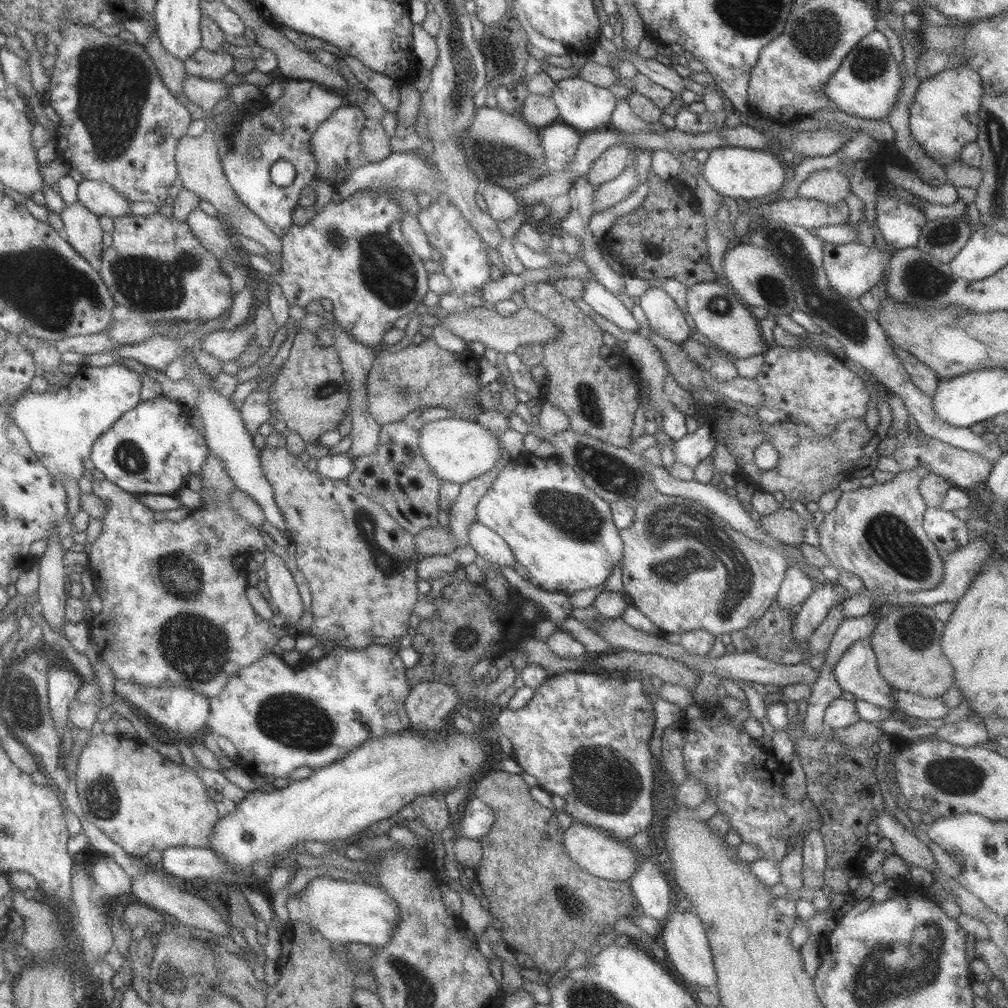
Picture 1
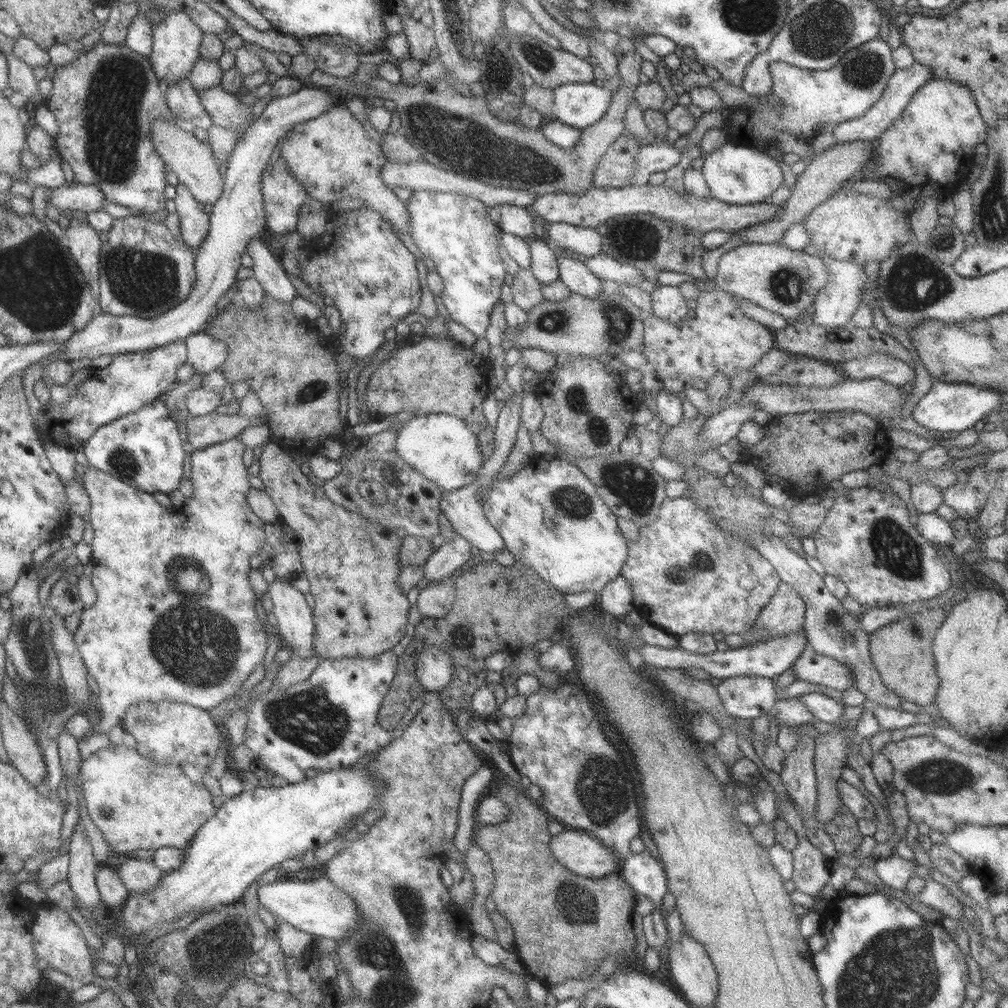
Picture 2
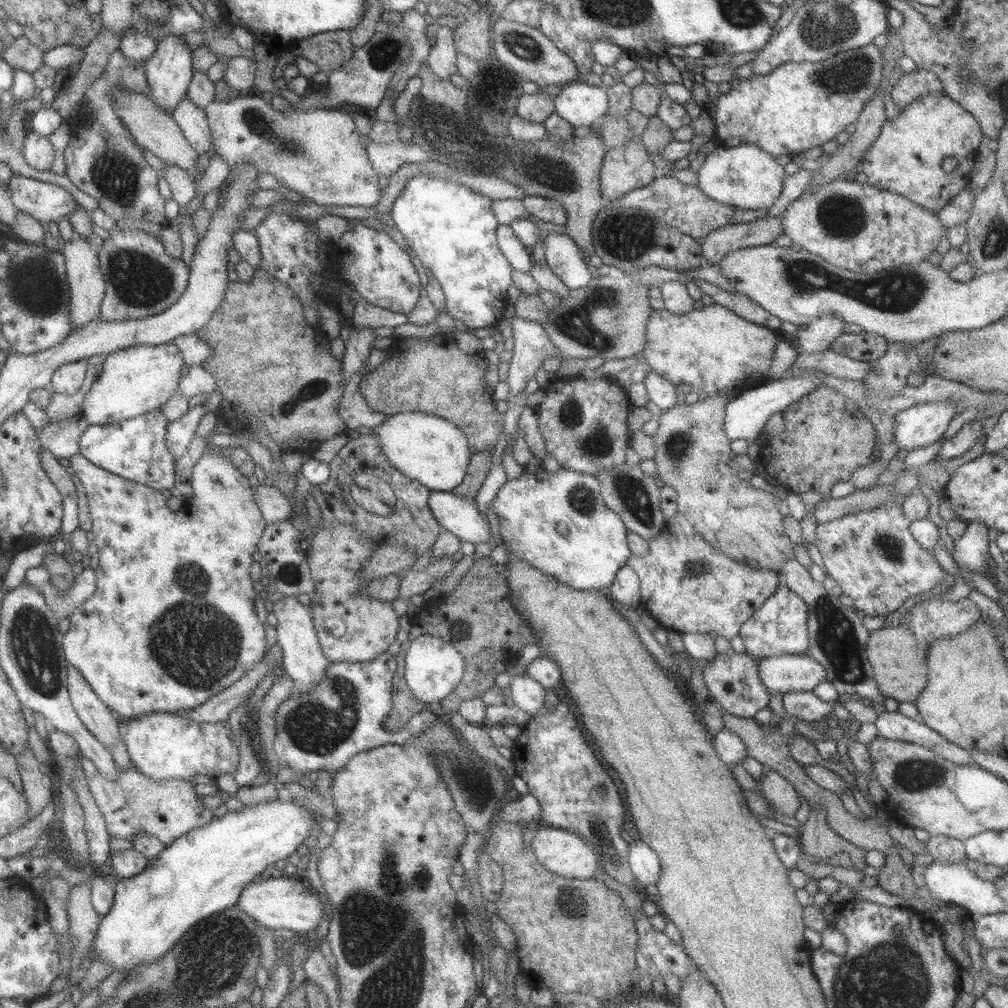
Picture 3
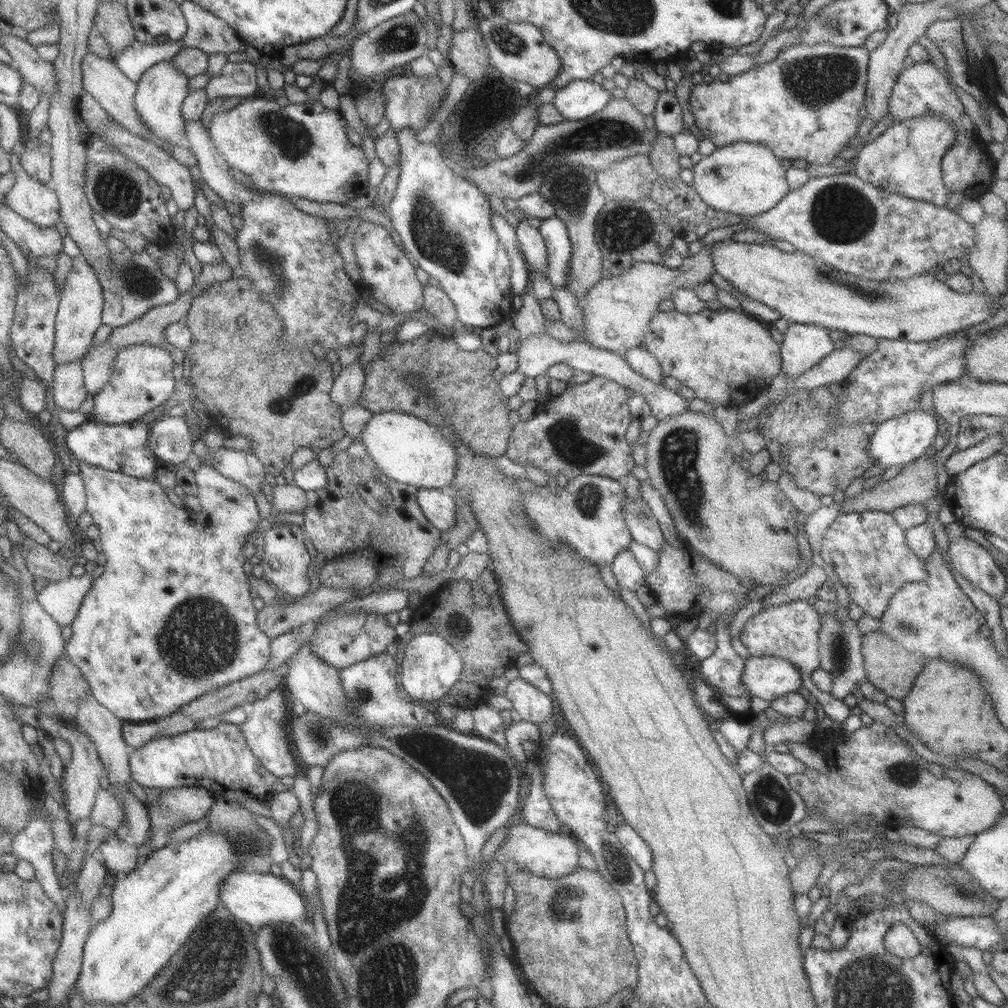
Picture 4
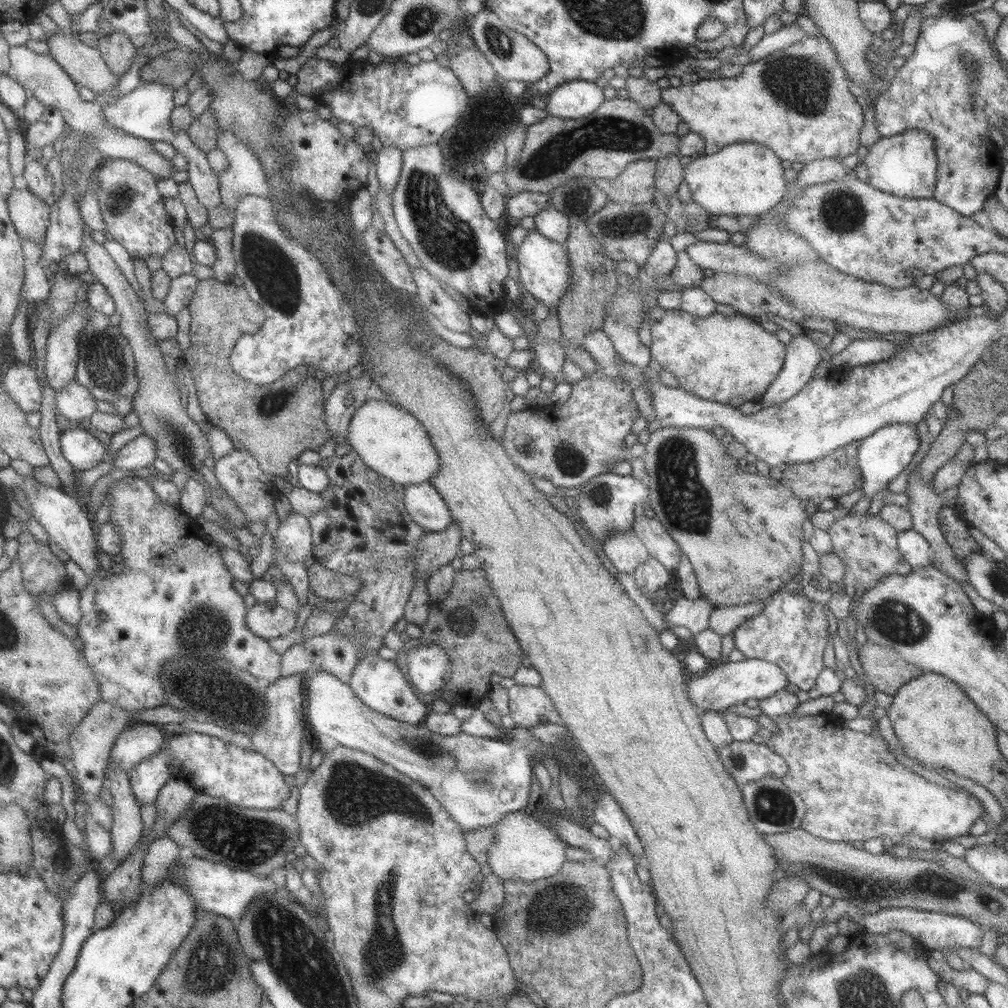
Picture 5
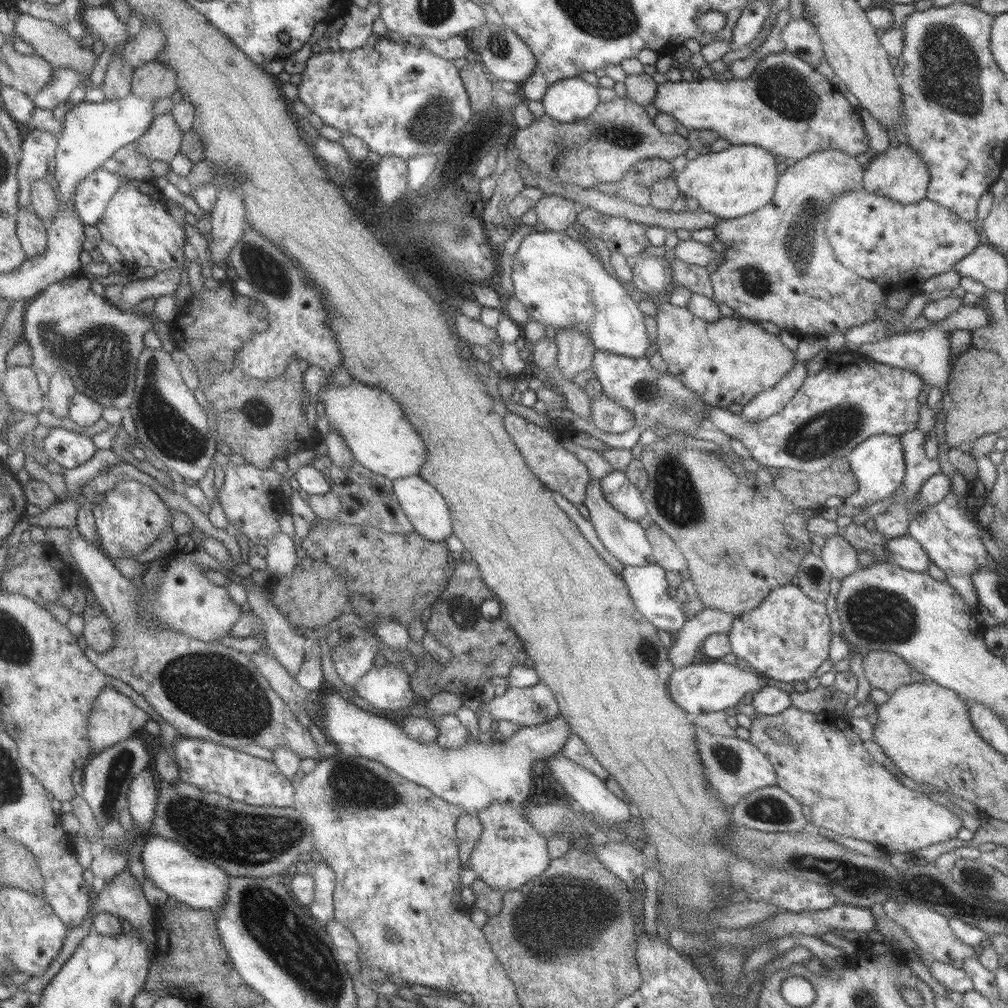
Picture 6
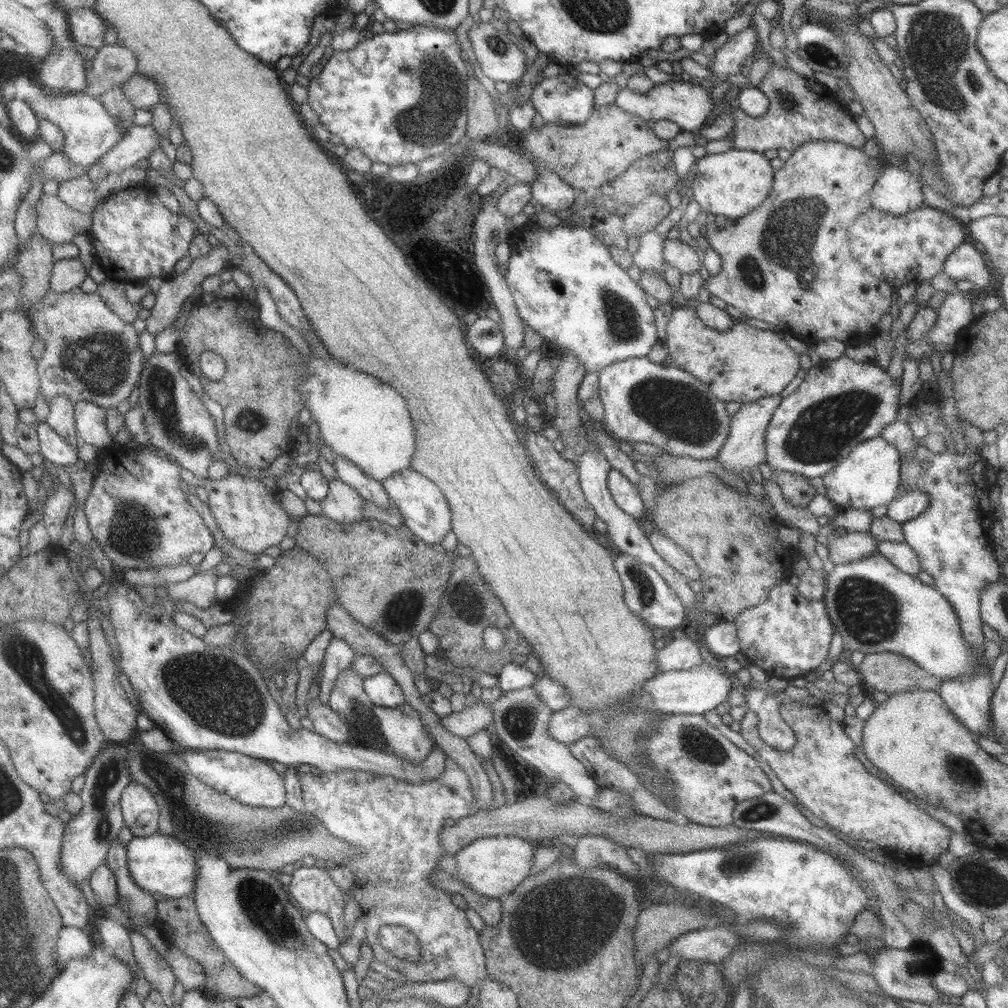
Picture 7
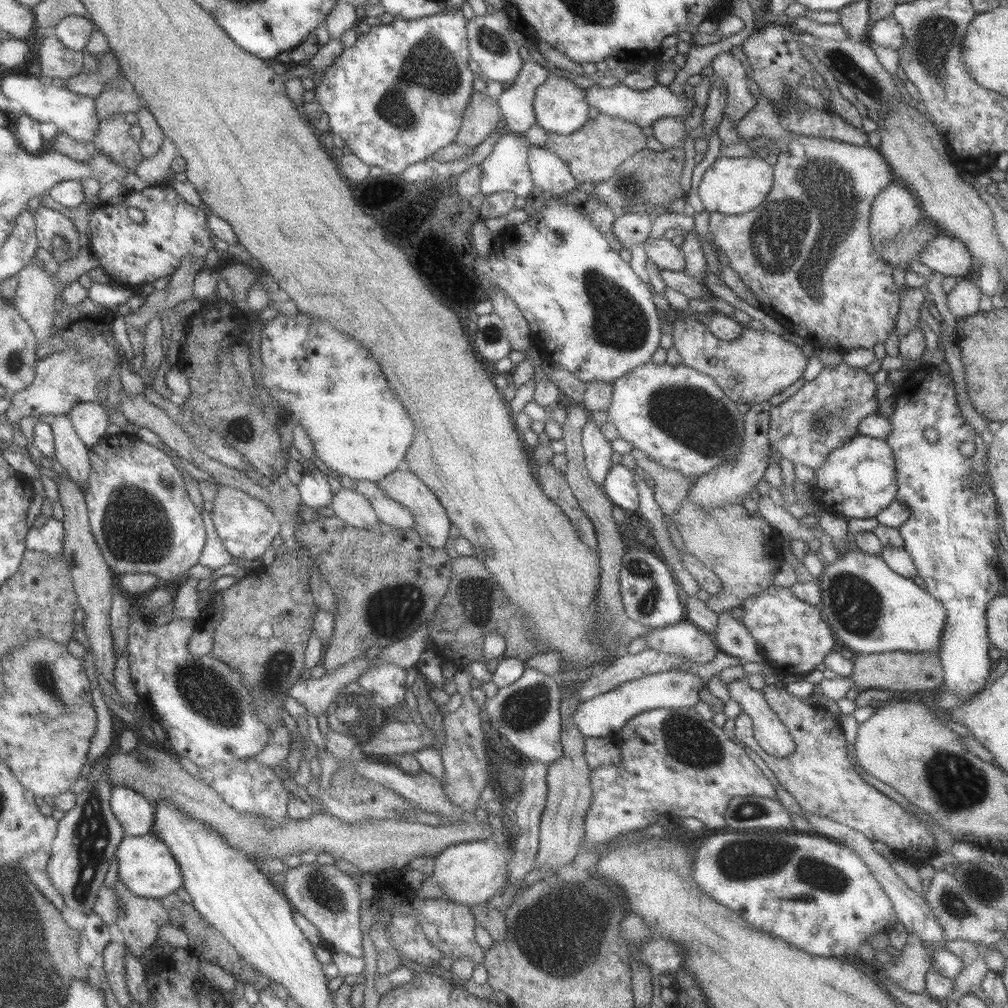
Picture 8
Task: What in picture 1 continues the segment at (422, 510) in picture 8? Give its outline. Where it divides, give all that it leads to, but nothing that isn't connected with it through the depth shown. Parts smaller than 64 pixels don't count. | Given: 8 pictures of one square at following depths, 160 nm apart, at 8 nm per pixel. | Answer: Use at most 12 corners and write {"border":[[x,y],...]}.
{"border":[[475,522],[471,548],[488,563],[513,568],[515,557],[496,532]]}

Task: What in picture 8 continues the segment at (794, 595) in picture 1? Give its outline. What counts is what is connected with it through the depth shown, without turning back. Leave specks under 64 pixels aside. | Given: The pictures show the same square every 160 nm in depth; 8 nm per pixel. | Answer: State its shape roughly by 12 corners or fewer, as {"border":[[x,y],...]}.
{"border":[[771,584],[743,626],[779,676],[803,677],[836,638],[819,607]]}

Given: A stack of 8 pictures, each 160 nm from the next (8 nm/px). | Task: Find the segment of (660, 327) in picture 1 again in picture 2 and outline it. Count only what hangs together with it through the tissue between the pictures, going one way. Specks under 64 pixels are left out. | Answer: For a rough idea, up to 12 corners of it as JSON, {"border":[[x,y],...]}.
{"border":[[678,286],[650,293],[653,316],[675,324],[688,317]]}

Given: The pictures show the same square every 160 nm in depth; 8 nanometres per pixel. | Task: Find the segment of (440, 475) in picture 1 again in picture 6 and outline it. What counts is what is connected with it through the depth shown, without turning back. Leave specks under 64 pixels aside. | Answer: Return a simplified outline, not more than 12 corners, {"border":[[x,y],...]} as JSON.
{"border":[[351,378],[318,400],[353,460],[417,476],[425,445],[387,391]]}

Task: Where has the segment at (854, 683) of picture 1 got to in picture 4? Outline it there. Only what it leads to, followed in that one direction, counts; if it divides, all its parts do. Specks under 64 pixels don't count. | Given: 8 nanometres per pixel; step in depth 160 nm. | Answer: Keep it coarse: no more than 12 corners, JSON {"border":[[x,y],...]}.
{"border":[[784,658],[744,659],[740,683],[769,702],[796,691],[800,672]]}

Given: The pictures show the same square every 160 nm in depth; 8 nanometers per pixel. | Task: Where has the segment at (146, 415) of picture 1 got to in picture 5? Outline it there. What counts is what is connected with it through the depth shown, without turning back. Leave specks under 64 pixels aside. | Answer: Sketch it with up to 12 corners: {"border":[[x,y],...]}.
{"border":[[66,429],[61,455],[79,472],[106,456],[87,429]]}

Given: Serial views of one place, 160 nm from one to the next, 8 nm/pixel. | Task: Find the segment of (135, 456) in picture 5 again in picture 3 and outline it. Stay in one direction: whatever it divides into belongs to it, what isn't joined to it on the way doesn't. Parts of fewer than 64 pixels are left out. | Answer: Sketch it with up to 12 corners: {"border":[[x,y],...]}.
{"border":[[201,405],[169,422],[165,447],[173,461],[186,454],[204,414]]}

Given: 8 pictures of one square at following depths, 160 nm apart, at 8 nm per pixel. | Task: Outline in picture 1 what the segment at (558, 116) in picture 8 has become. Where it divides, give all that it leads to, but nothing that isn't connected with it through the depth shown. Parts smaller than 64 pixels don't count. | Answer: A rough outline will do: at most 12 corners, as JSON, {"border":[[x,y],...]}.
{"border":[[576,77],[555,83],[561,122],[580,132],[609,126],[611,90]]}

